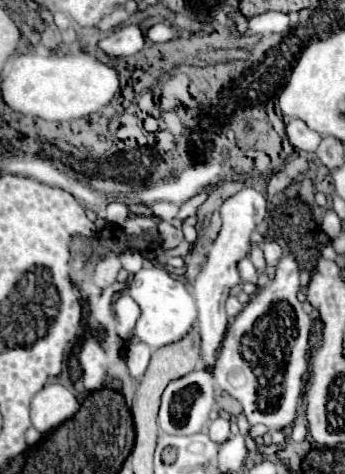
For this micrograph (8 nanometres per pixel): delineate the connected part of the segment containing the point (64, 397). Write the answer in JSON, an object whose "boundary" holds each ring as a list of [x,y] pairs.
{"boundary":[[[60,383],[44,385],[32,399],[30,417],[32,425],[40,431],[52,431],[66,419],[70,419],[80,409],[78,399]]]}

